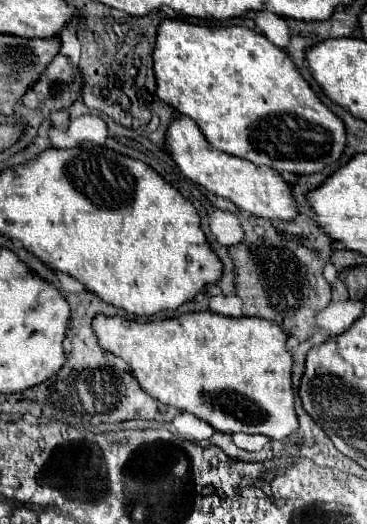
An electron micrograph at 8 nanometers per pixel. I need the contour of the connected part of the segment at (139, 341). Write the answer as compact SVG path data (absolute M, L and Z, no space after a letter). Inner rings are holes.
M207 310L157 322L131 322L121 316L97 316L93 320L93 328L99 344L107 352L131 364L133 376L147 394L161 400L163 404L195 414L219 432L263 434L273 440L283 440L299 428L291 384L293 354L287 350L289 336L279 324L271 320L247 316L231 318Z

